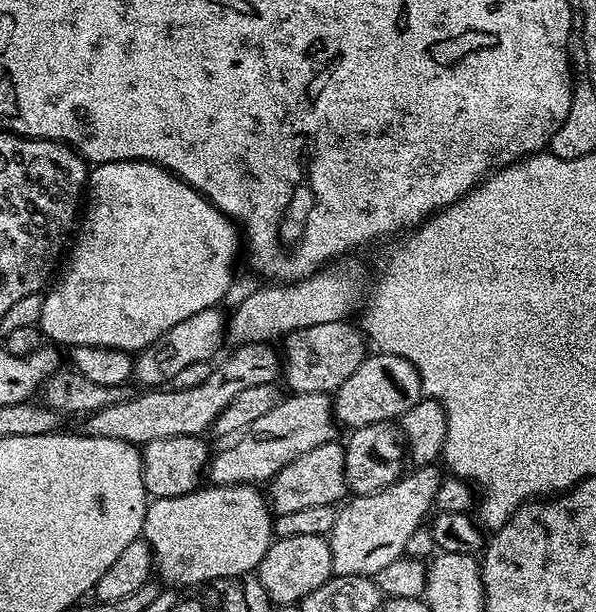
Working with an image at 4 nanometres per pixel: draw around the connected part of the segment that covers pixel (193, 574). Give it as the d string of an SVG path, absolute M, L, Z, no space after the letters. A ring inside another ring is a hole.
M247 483L226 487L205 485L191 495L153 499L145 508L143 538L153 550L153 562L160 582L173 589L182 589L181 587L197 587L200 583L213 583L216 579L228 581L256 572L275 538L274 512L269 506L268 498L257 491L260 490L256 486Z

